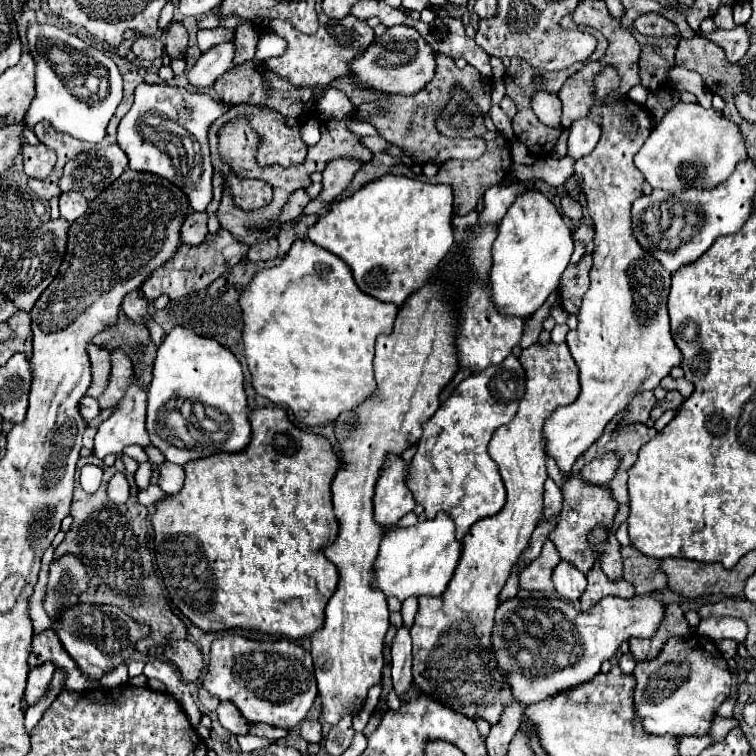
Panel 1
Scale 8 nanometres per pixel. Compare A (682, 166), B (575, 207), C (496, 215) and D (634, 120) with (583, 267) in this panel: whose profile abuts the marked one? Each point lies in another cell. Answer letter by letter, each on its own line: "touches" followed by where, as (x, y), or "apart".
A: apart
B: apart
C: apart
D: touches (589, 283)

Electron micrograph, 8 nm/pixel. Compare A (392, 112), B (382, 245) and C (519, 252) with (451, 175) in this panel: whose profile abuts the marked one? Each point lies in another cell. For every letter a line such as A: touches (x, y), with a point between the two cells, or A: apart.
A: touches (468, 159)
B: touches (453, 195)
C: apart

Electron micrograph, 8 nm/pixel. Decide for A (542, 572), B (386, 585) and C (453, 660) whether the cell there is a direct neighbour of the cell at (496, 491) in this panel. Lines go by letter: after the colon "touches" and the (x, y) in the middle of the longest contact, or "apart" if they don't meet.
A: apart
B: touches (451, 519)
C: touches (491, 456)

